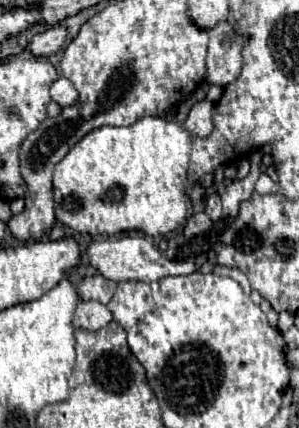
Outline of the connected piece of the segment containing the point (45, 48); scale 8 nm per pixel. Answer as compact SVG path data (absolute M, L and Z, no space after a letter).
M58 24L58 26L48 28L46 32L32 36L32 40L26 44L26 50L34 56L46 58L46 56L56 54L64 44L66 44L66 26Z

